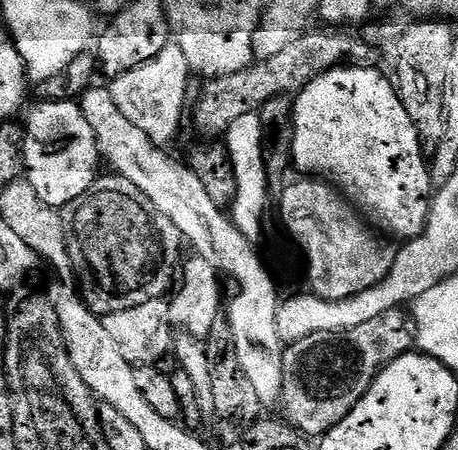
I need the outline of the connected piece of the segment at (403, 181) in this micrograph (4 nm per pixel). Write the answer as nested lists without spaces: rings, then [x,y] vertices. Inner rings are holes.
[[[344,64],[335,67],[335,69],[329,72],[325,72],[317,80],[310,82],[304,90],[300,90],[293,102],[296,130],[296,135],[293,136],[293,166],[296,171],[302,172],[304,175],[322,176],[324,179],[330,180],[340,191],[345,192],[346,197],[350,199],[376,227],[384,226],[385,229],[392,230],[392,232],[399,237],[399,240],[410,240],[416,238],[427,226],[427,215],[431,212],[433,183],[431,181],[428,159],[426,157],[423,159],[425,147],[423,143],[419,141],[417,128],[413,124],[413,120],[409,120],[409,112],[405,112],[405,104],[399,99],[399,91],[396,83],[392,81],[390,77],[388,78],[389,79],[375,66],[353,66]]]

